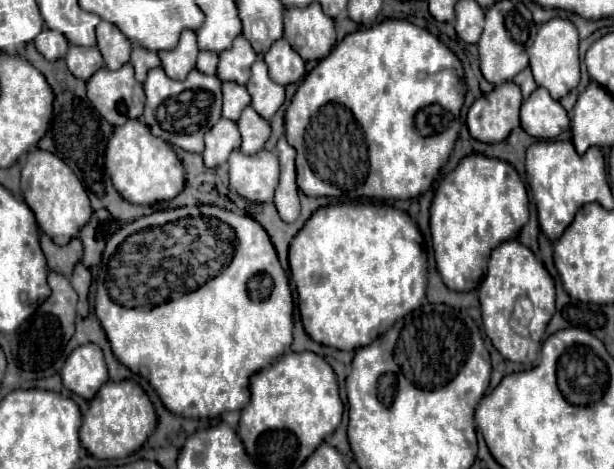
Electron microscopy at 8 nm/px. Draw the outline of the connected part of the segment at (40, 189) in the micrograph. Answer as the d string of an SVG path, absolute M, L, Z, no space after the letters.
M35 148L27 154L27 162L21 170L21 190L27 206L35 212L41 230L59 246L67 244L73 236L77 236L81 226L85 226L93 214L91 202L79 178L61 158L51 152Z

